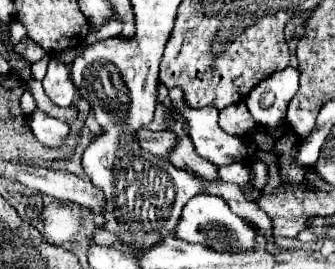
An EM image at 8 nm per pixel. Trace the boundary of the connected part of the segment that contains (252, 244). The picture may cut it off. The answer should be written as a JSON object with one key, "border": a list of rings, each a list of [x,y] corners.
{"border":[[[200,194],[196,198],[190,198],[188,204],[182,210],[182,218],[178,224],[178,238],[186,242],[200,242],[204,246],[212,246],[212,250],[254,250],[256,248],[256,230],[236,216],[230,206],[218,198],[218,196],[206,196]]]}

